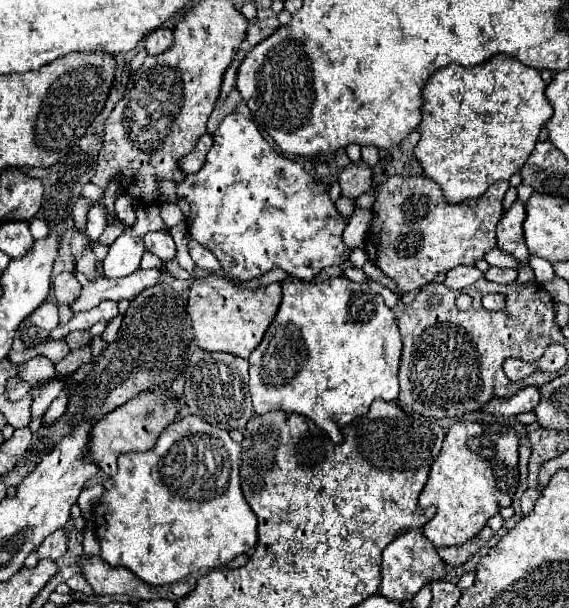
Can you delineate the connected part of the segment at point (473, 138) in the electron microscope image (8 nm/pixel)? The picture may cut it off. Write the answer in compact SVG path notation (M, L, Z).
M495 55L475 67L447 65L429 77L423 87L423 119L419 123L421 139L415 147L415 157L425 175L443 189L443 197L449 203L481 197L489 185L503 179L507 181L527 163L541 125L553 115L553 107L547 103L543 91L545 81L541 79L541 73L509 55Z

